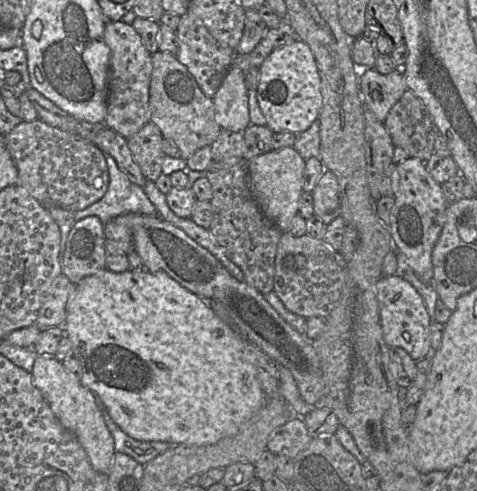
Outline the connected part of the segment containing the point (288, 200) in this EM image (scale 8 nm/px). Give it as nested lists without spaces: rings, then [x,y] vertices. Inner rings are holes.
[[[292,146],[261,154],[247,163],[249,188],[255,202],[263,215],[282,232],[289,232],[292,220],[298,213],[305,162]]]

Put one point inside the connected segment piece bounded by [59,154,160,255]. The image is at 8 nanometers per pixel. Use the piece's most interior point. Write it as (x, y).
(122, 197)

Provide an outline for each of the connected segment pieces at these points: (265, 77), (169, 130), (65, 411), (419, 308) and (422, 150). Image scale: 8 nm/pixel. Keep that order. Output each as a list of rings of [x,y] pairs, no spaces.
[[[296,39],[290,44],[275,48],[259,68],[257,100],[273,133],[307,130],[320,117],[322,94],[320,75],[315,57],[306,42]]]
[[[157,51],[152,54],[152,67],[150,122],[159,128],[163,138],[175,143],[182,159],[187,160],[200,148],[211,146],[221,130],[215,120],[214,103],[205,96],[188,69],[171,53]]]
[[[37,356],[31,376],[33,385],[39,390],[60,424],[77,437],[94,470],[109,474],[116,452],[114,439],[95,402],[94,393],[65,369],[55,356]]]
[[[383,275],[376,285],[382,334],[388,347],[403,348],[415,361],[427,356],[431,347],[432,320],[420,293],[405,279]]]
[[[407,89],[389,111],[384,126],[394,146],[401,147],[409,157],[417,157],[426,162],[434,153],[434,143],[440,133],[430,112],[415,93]]]

